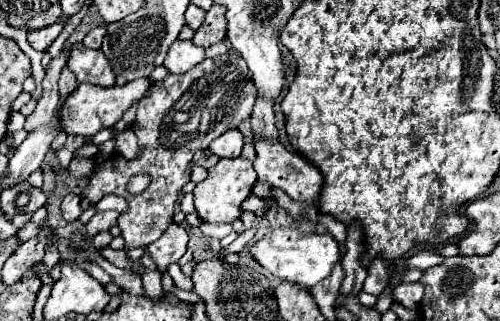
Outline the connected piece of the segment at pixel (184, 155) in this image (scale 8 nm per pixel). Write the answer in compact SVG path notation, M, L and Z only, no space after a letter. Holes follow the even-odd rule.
M237 52L205 58L199 66L193 66L189 72L179 76L167 74L163 80L153 82L147 98L139 100L137 118L131 126L139 138L139 158L125 160L123 156L115 156L103 160L89 178L89 186L83 196L89 198L91 204L99 202L105 194L123 196L129 202L129 210L119 216L117 226L121 228L127 250L149 246L173 222L175 202L191 176L193 154L199 148L207 148L209 142L223 132L237 128L251 116L253 104L255 84L251 82L247 64ZM139 172L147 172L151 176L149 188L139 196L127 194L125 186L129 178Z

